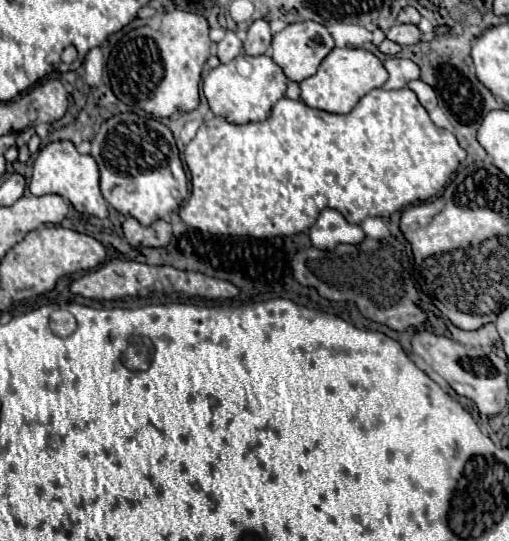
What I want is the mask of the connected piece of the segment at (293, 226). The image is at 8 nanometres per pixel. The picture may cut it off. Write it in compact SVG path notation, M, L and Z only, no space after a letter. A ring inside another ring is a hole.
M401 88L401 90L371 90L367 96L363 96L357 106L349 112L349 114L329 114L325 110L315 110L309 108L303 100L291 100L287 96L283 96L275 106L273 112L267 120L263 122L249 122L249 124L229 124L223 118L217 116L209 116L197 130L197 136L185 146L185 162L187 168L191 172L191 198L189 202L185 202L179 210L181 220L191 226L197 228L201 232L209 232L209 234L225 234L225 236L255 236L255 238L269 238L269 236L291 236L291 234L299 234L307 228L313 226L315 218L321 214L321 210L325 208L333 208L339 210L347 222L351 224L361 224L365 218L369 216L391 216L393 212L399 212L401 208L415 204L415 202L425 202L433 196L437 196L443 186L449 182L451 174L459 168L461 160L465 160L465 150L459 146L457 138L445 130L445 128L437 128L427 110L417 102L417 96L413 94L413 90L409 88Z

